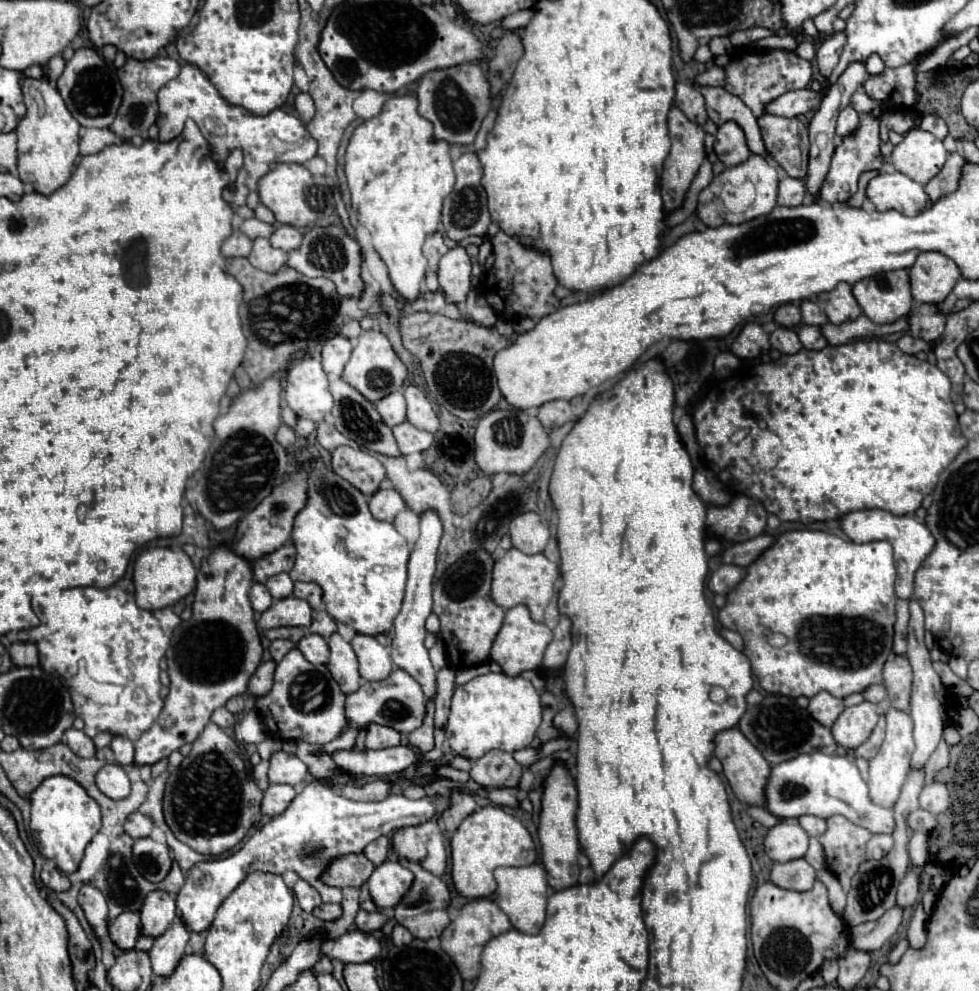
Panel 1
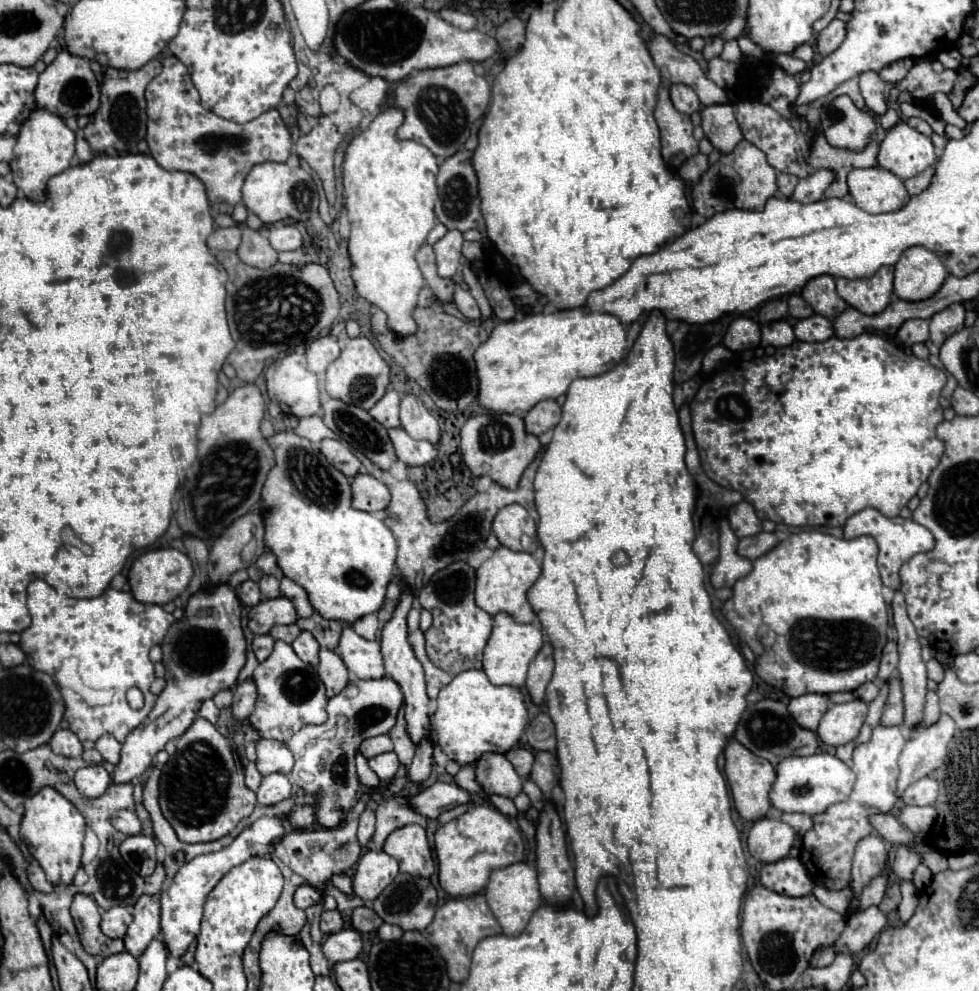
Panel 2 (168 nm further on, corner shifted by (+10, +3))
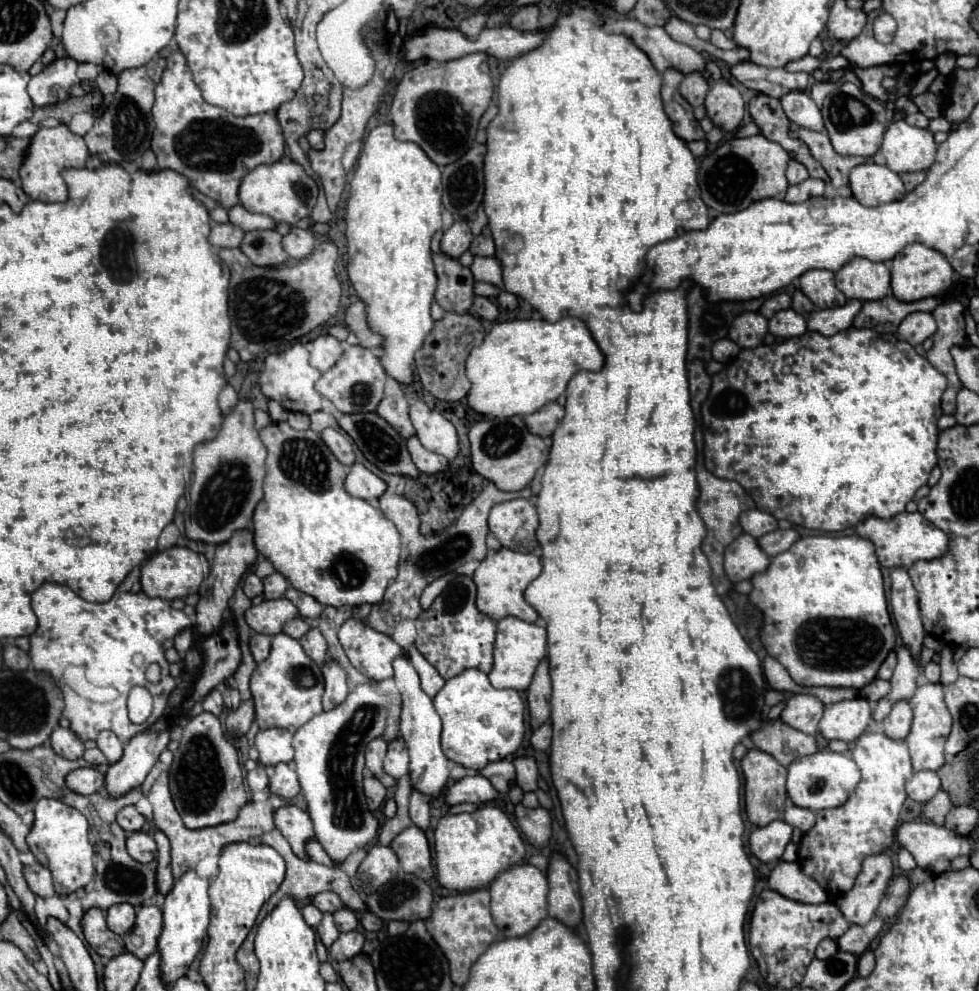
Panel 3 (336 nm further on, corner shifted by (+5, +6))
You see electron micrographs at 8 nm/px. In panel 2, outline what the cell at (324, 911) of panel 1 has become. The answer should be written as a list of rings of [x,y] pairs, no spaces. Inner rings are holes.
[[[324,911],[322,919],[320,919],[320,929],[322,933],[338,933],[344,927],[344,919],[340,915],[340,911]]]

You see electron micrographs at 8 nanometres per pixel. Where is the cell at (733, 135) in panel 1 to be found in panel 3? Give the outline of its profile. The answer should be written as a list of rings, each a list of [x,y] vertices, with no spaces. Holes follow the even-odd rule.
[[[727,80],[713,82],[705,98],[707,116],[723,132],[735,132],[745,114],[745,102],[735,86]]]

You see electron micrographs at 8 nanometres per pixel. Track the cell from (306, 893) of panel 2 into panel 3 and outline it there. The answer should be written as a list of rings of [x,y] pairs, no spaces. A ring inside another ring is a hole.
[[[321,892],[311,900],[313,906],[317,906],[321,912],[337,912],[341,908],[341,898],[333,892]]]

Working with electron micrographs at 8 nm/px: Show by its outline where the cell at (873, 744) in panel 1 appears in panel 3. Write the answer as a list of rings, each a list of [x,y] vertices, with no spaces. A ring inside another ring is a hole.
[[[905,646],[897,652],[897,666],[895,666],[893,678],[891,678],[891,692],[875,704],[875,710],[873,710],[873,720],[875,722],[883,722],[883,718],[889,714],[891,706],[897,700],[903,700],[903,698],[909,700],[915,694],[917,676],[923,672],[925,664],[931,662],[933,654],[935,654],[933,650],[923,648],[921,660],[919,662],[913,662],[913,658],[911,658],[909,650],[905,650]]]

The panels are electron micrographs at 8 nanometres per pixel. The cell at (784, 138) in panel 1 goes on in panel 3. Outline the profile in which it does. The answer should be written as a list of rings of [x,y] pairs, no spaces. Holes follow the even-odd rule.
[[[759,94],[751,98],[749,114],[753,124],[759,128],[759,134],[783,146],[797,162],[801,162],[809,170],[811,178],[829,180],[825,170],[821,170],[821,164],[809,154],[809,148],[805,146],[805,142],[801,142],[797,136],[791,134],[791,122],[785,116],[781,102],[777,98],[771,98],[767,94]]]

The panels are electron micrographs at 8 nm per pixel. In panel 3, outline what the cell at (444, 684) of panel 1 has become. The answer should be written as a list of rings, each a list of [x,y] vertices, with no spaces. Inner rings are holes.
[[[413,788],[413,794],[411,794],[409,816],[411,816],[413,824],[427,830],[427,826],[429,826],[429,802],[427,802],[427,796],[423,792],[419,792],[417,788]]]

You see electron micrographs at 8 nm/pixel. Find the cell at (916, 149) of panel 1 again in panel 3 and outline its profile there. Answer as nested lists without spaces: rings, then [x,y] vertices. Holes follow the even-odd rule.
[[[897,120],[887,128],[881,152],[893,172],[919,172],[935,162],[937,144],[929,130]]]

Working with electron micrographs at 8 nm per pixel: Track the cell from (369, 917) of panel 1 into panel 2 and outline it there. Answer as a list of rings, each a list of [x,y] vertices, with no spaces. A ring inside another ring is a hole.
[[[370,905],[354,909],[354,913],[352,913],[352,927],[356,931],[370,933],[370,931],[376,931],[380,925],[382,925],[382,921],[380,921],[380,917],[376,915],[376,911]]]

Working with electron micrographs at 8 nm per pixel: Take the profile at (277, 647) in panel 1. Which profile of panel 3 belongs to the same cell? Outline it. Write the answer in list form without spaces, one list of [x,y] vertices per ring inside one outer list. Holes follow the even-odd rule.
[[[253,634],[249,646],[251,646],[253,658],[255,658],[257,662],[263,662],[263,660],[269,656],[269,652],[271,652],[271,636],[265,636],[265,634]]]

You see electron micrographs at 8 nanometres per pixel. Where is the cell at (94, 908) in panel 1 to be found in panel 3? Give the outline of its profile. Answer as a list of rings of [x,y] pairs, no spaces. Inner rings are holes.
[[[89,908],[85,914],[83,914],[83,920],[81,920],[81,928],[83,928],[83,934],[85,934],[85,940],[89,942],[89,946],[99,954],[99,956],[105,956],[105,958],[115,958],[117,954],[123,954],[125,952],[125,944],[123,944],[123,938],[113,934],[107,924],[105,924],[105,916],[99,908]]]

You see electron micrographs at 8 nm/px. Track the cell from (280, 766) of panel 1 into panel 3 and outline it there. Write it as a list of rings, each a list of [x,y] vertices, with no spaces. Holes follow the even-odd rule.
[[[281,728],[261,730],[255,738],[255,746],[259,750],[259,762],[265,766],[275,766],[281,762],[293,760],[293,734]]]

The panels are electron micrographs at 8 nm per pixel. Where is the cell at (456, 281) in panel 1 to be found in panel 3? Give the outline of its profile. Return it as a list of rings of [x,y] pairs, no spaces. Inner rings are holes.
[[[457,220],[441,238],[441,252],[449,258],[459,258],[471,244],[473,234],[467,226],[467,220]]]

